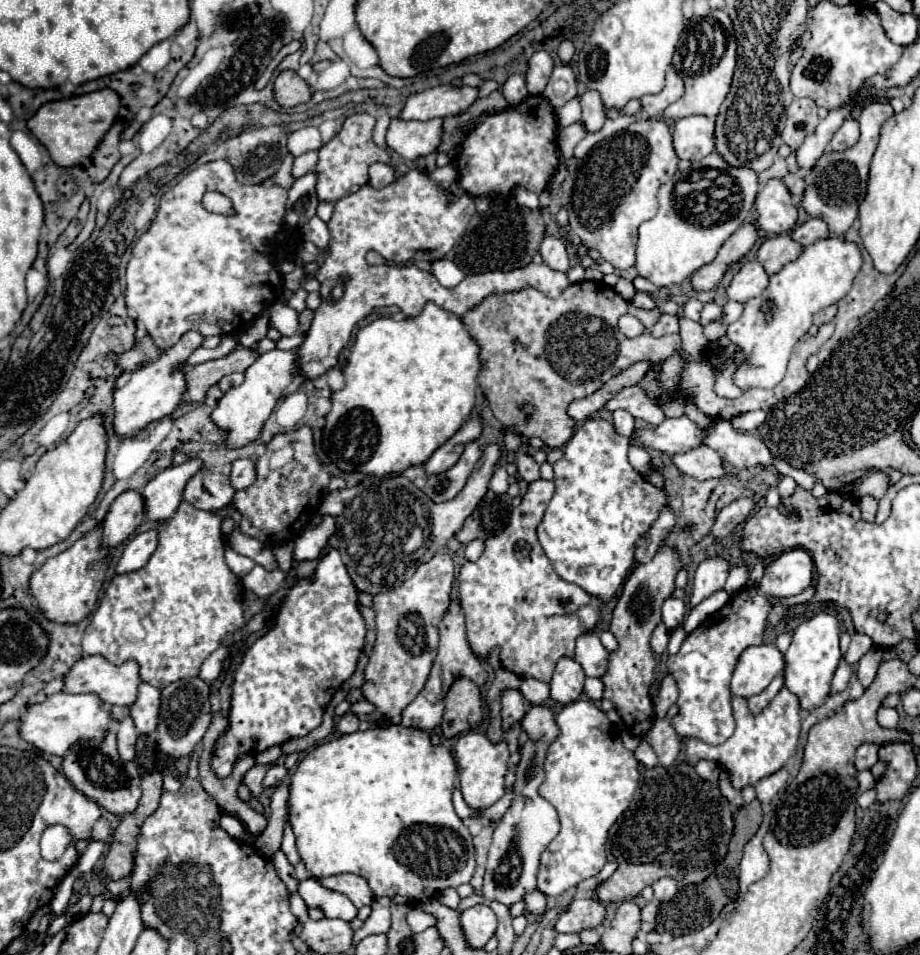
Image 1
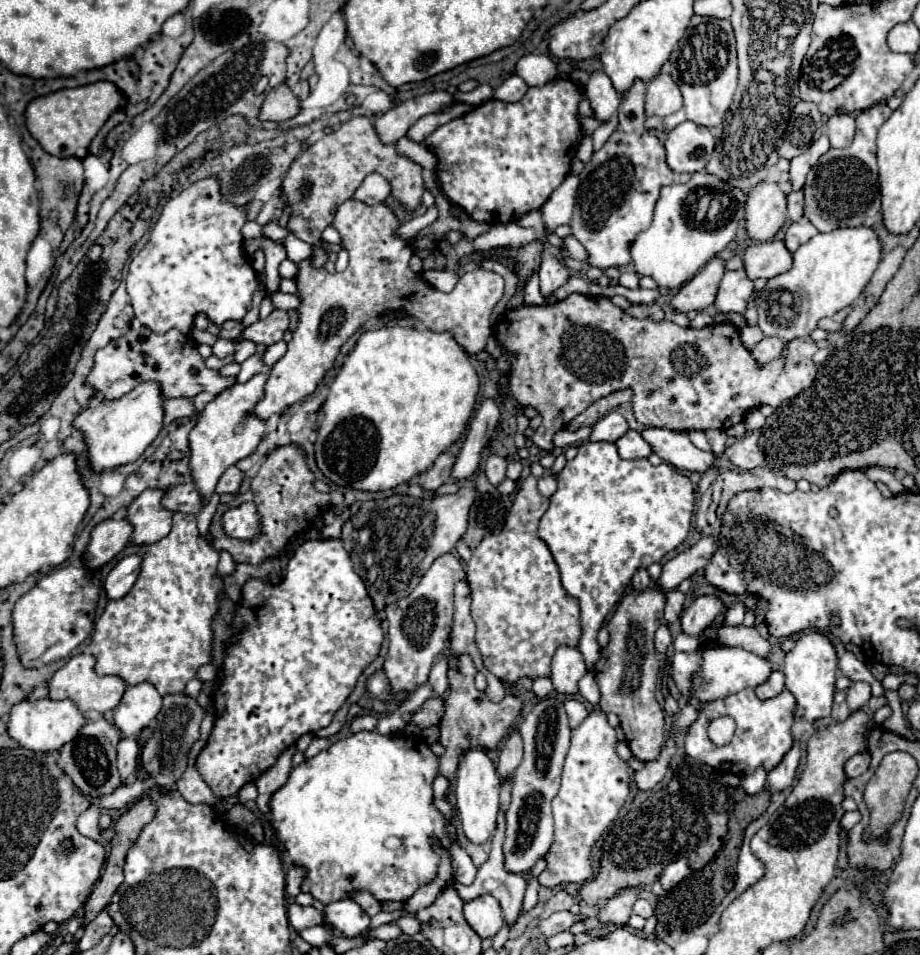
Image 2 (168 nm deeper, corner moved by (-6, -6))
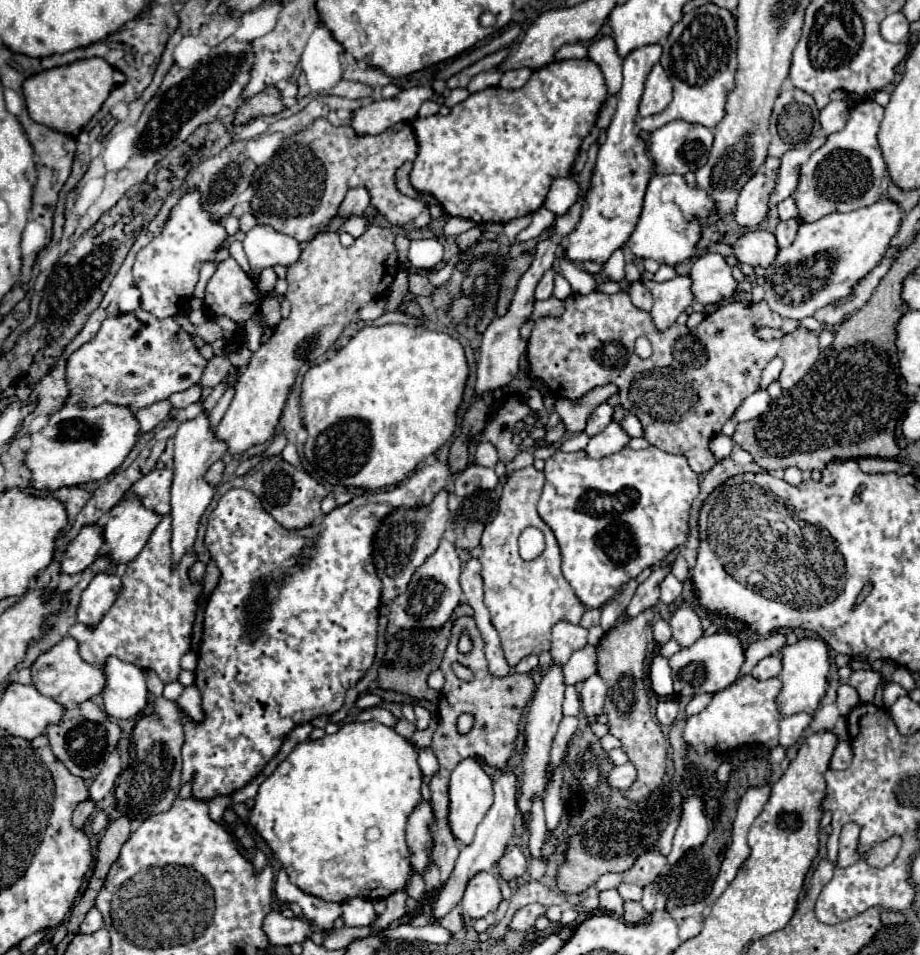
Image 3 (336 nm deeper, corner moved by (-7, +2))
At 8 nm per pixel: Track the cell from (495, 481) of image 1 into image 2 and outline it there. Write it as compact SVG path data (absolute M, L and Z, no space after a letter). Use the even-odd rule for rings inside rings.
M492 454L492 456L486 460L484 472L486 472L488 480L490 480L494 486L498 486L498 484L504 482L504 478L506 478L506 464L508 464L508 462L506 462L504 458L496 456L496 454Z

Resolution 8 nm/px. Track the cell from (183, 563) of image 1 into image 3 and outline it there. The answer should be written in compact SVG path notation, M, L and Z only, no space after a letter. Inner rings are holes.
M163 514L145 548L133 562L127 564L127 572L121 578L123 588L99 626L89 630L87 626L73 624L69 628L69 636L77 640L79 654L85 662L101 666L109 654L117 654L123 662L155 670L165 684L177 680L181 672L179 660L191 648L191 630L197 612L197 598L201 594L201 582L191 584L187 578L187 568L197 560L193 554L185 554L181 566L173 570L169 562L169 538L169 514Z

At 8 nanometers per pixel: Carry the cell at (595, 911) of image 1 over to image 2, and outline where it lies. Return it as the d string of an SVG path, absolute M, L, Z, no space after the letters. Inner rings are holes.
M556 912L556 914L552 914L550 918L542 920L542 922L538 924L538 930L540 930L544 936L554 936L554 934L560 934L560 932L570 930L570 926L574 926L576 922L584 922L586 918L588 918L586 914Z

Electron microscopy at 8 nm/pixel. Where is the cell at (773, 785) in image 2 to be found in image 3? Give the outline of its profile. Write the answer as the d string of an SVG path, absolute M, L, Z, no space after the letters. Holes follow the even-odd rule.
M793 714L793 716L785 716L785 720L779 720L779 730L781 730L779 744L793 746L801 738L809 722L811 722L809 714Z

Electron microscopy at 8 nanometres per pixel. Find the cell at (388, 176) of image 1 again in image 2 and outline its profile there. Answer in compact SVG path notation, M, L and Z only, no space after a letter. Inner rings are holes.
M372 172L372 174L368 174L368 176L364 178L364 182L362 182L360 188L356 190L354 198L356 198L356 200L362 200L362 202L366 202L366 204L372 206L372 204L384 202L384 200L390 196L390 192L392 192L390 182L388 182L382 174Z

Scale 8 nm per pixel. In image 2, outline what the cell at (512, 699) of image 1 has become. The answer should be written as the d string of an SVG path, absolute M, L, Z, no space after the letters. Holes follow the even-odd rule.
M514 730L504 740L504 746L500 750L500 758L498 758L498 774L500 774L500 778L512 776L516 766L520 764L520 758L522 758L522 736L520 736L520 730Z

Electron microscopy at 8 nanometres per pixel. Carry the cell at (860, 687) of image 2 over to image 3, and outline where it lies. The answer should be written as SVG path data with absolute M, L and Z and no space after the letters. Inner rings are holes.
M841 684L839 690L837 690L837 708L839 708L839 714L845 718L857 704L859 704L857 690L853 686L849 686L849 684Z

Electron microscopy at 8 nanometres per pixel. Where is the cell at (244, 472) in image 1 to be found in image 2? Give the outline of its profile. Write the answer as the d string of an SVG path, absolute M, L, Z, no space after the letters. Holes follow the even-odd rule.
M230 466L230 468L222 474L222 478L220 478L218 486L216 486L216 492L218 492L218 494L238 492L242 480L244 480L244 472L242 472L238 466Z

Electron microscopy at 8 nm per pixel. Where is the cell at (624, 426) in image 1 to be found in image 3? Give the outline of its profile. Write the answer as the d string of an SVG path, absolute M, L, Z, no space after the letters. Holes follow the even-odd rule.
M601 404L601 406L597 406L595 412L589 416L585 432L587 432L589 436L599 434L611 420L613 420L613 410L611 410L611 406L609 406L609 404Z

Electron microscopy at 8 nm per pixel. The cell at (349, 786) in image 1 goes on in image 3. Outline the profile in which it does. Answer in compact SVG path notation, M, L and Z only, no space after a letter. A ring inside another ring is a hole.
M349 722L343 724L335 734L325 734L319 740L305 740L299 742L291 754L275 768L271 776L265 778L265 782L259 786L259 792L255 796L255 806L251 810L249 822L259 832L259 836L267 842L273 856L283 864L291 884L301 888L305 894L317 896L327 902L343 904L351 898L363 898L363 900L381 900L391 896L397 890L403 890L409 874L411 874L411 862L409 862L409 850L405 846L405 822L407 816L413 812L413 806L421 802L421 770L417 764L417 748L413 748L405 738L401 738L393 728L381 726L379 722Z

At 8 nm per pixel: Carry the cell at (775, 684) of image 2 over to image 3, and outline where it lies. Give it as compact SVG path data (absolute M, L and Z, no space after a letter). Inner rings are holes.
M765 656L763 660L759 660L759 664L753 668L751 676L765 680L765 678L773 678L779 676L781 672L781 658L779 656Z

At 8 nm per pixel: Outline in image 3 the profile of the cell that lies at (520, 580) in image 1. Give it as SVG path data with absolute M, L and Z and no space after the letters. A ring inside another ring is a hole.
M525 466L513 472L503 486L503 494L499 498L499 512L495 520L485 526L481 536L483 554L479 556L479 562L483 566L485 604L491 610L493 624L501 638L501 648L511 666L515 666L521 658L529 654L549 650L551 628L561 618L577 624L585 610L581 600L575 596L573 588L561 574L561 554L553 530L543 522L537 512L537 502L543 484L545 476L543 472L535 470L535 466ZM527 526L535 526L545 534L543 556L531 562L521 560L517 546L517 538Z

